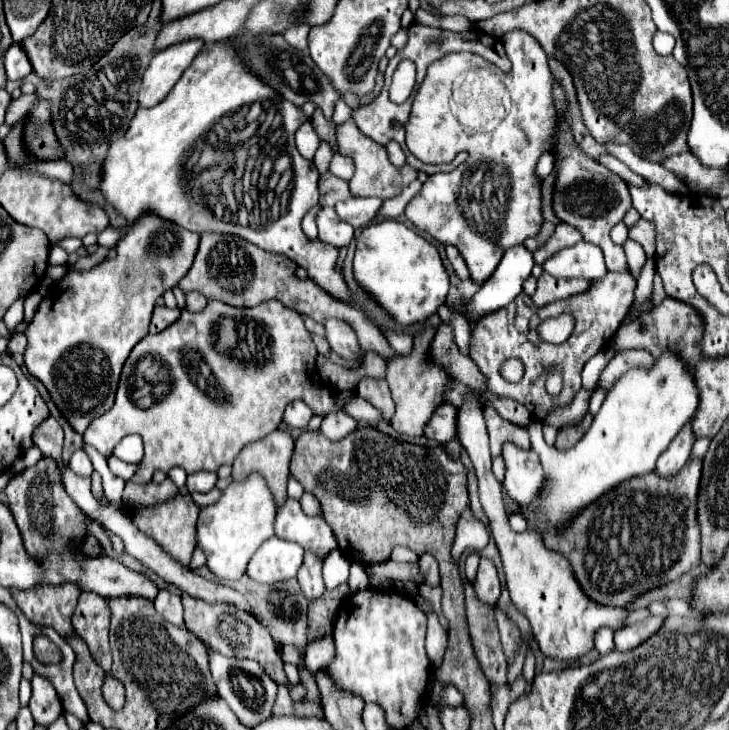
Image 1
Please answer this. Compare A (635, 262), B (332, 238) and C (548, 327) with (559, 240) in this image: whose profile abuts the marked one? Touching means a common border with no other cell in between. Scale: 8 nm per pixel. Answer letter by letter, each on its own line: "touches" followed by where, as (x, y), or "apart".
A: apart
B: apart
C: apart

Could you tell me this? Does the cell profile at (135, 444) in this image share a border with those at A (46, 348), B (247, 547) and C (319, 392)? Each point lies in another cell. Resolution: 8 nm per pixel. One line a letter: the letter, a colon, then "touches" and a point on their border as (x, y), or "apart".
A: apart
B: apart
C: touches (129, 434)

